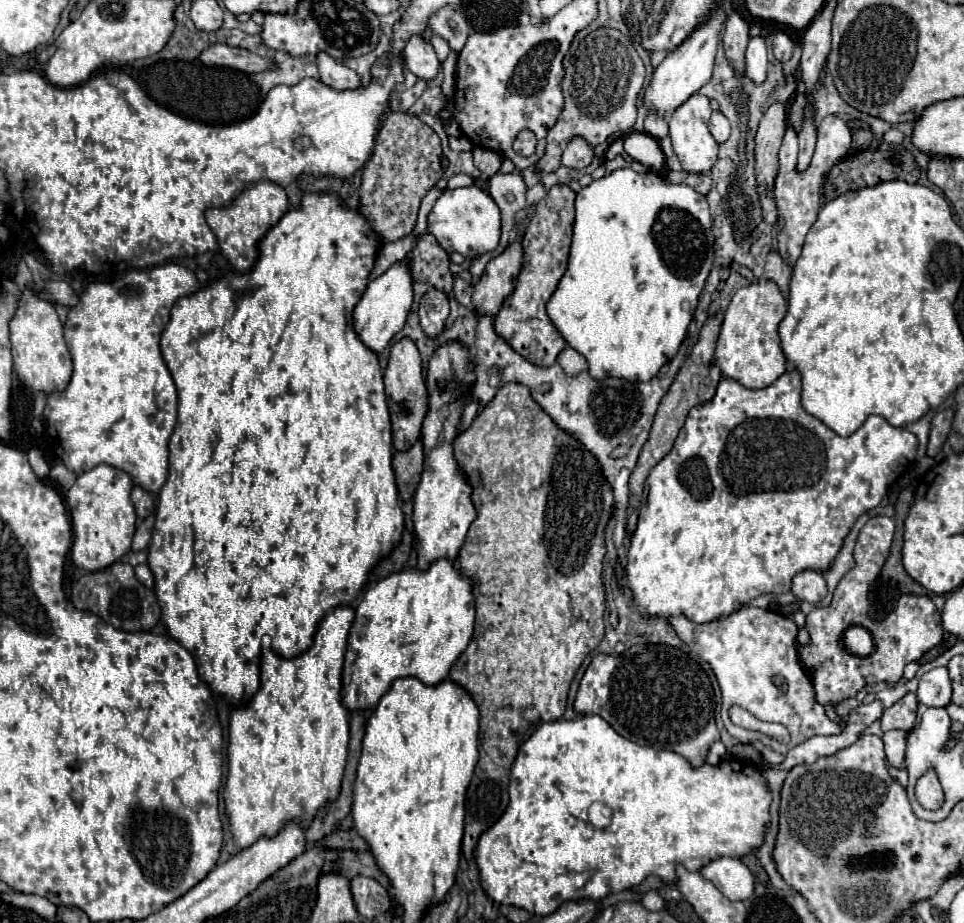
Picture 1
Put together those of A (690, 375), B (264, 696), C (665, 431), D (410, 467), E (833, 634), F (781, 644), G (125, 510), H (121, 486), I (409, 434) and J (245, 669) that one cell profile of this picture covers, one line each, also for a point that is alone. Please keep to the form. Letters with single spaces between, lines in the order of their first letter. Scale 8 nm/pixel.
A C
B
D
E
F
G H
I
J

